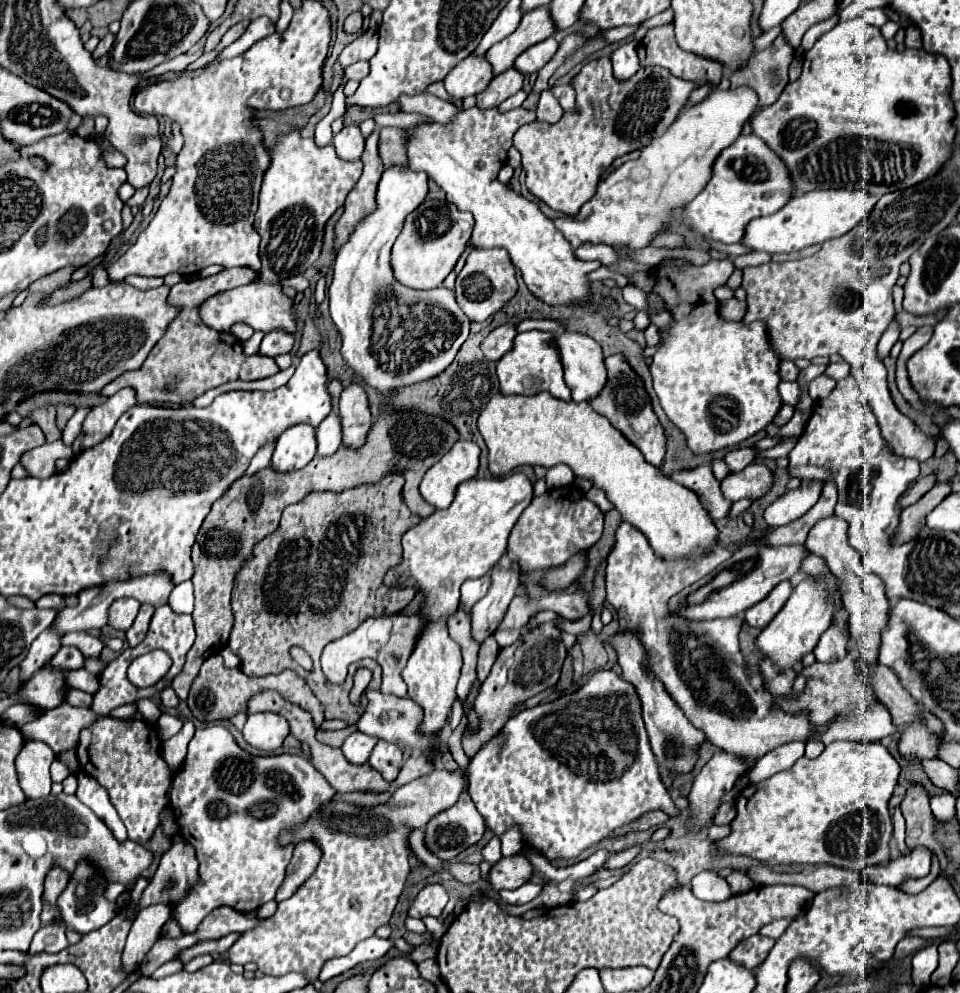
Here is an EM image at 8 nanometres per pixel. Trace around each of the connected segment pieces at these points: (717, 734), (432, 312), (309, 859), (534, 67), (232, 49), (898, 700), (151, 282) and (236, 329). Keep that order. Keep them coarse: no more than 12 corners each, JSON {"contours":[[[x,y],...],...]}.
{"contours":[[[624,522],[618,632],[714,746],[756,762],[808,738],[738,646],[742,614],[686,622],[674,594],[730,556],[664,562]],[[386,168],[328,290],[342,356],[390,402],[446,370],[470,320],[390,250],[428,176]],[[300,842],[274,896],[290,898],[320,862],[314,842]],[[554,38],[538,42],[514,60],[522,74],[538,72],[556,54]],[[256,18],[246,32],[218,58],[246,52],[276,28],[268,18]],[[872,666],[878,700],[898,726],[908,764],[938,758],[942,722],[902,688],[890,668]],[[128,276],[126,282],[138,290],[162,286],[162,278]],[[242,322],[231,327],[230,332],[240,342],[246,342],[254,330]]]}

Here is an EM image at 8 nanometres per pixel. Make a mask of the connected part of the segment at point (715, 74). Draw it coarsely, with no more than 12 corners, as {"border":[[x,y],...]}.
{"border":[[672,24],[638,44],[640,66],[662,66],[696,88],[722,78],[718,62],[676,46]]}

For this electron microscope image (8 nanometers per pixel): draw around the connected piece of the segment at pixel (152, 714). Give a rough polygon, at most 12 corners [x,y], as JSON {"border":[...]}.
{"border":[[136,700],[138,712],[148,724],[154,724],[160,716],[152,700]]}

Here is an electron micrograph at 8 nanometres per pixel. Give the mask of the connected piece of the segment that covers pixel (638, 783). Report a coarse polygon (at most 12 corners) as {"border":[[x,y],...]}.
{"border":[[600,670],[470,760],[486,826],[576,858],[680,816],[640,698]]}

